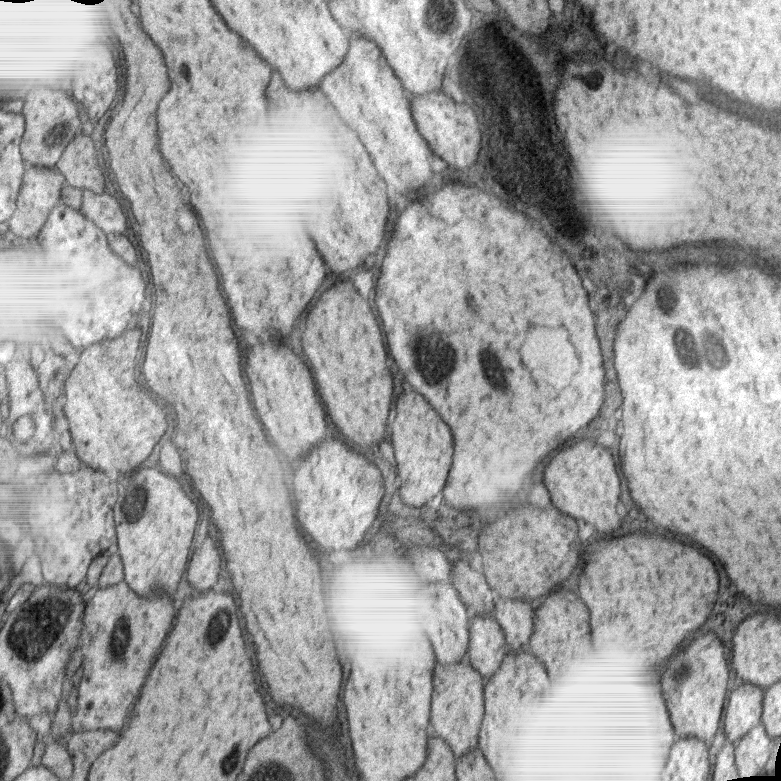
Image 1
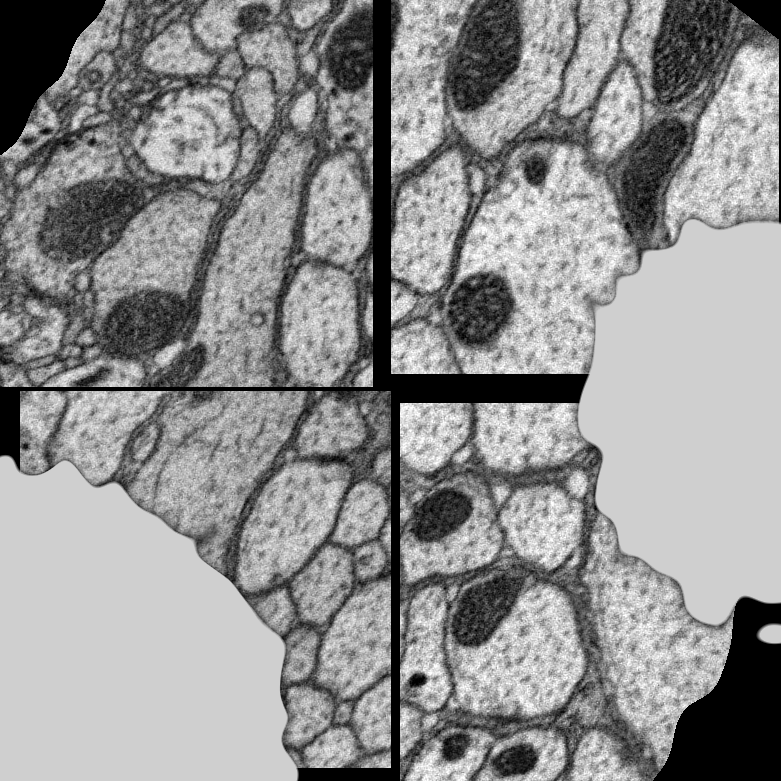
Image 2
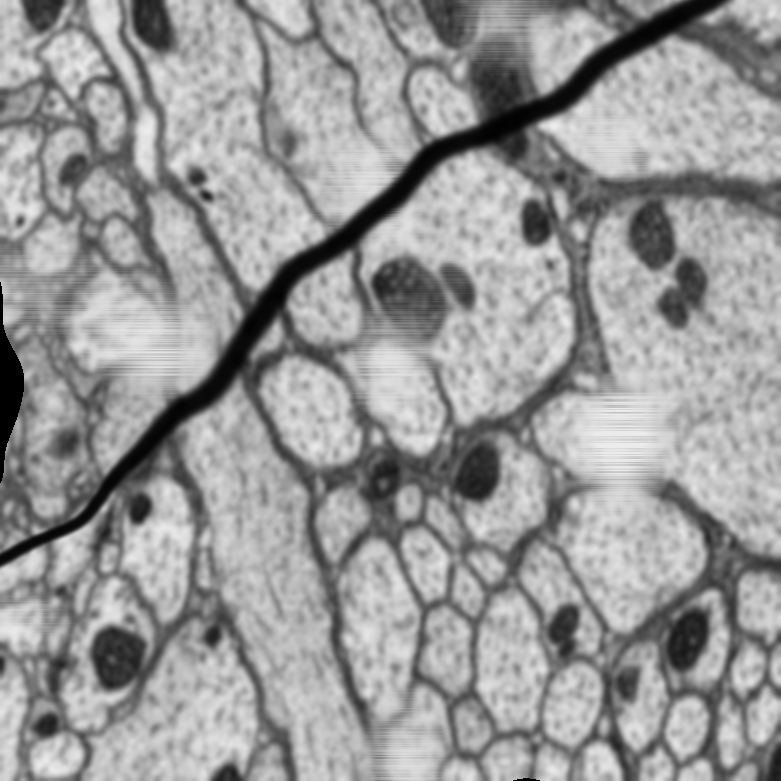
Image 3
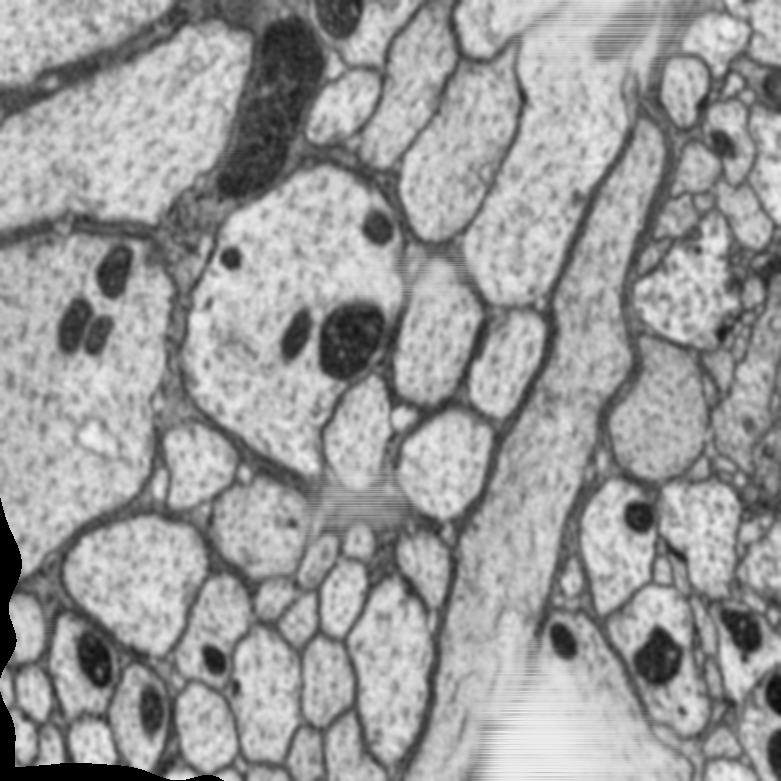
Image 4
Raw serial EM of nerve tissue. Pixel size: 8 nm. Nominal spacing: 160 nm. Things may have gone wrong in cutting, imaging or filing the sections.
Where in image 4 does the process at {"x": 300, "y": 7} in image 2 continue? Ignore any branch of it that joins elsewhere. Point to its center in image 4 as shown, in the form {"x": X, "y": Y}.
{"x": 685, "y": 83}

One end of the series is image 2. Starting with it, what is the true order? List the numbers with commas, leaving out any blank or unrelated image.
2, 3, 4, 1

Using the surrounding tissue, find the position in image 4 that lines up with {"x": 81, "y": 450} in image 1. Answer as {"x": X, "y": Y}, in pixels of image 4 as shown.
{"x": 699, "y": 450}

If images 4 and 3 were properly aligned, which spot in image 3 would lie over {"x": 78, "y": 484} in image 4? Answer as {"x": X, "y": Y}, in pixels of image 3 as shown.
{"x": 696, "y": 477}

